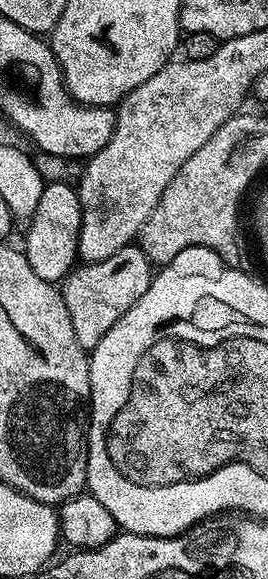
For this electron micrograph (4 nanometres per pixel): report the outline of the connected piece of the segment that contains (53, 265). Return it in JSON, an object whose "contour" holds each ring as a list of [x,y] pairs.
{"contour":[[[56,182],[46,184],[36,212],[28,221],[30,229],[26,232],[24,251],[28,258],[28,266],[44,282],[57,285],[65,281],[79,263],[78,243],[80,242],[80,226],[82,225],[82,207],[77,187],[73,184]]]}

